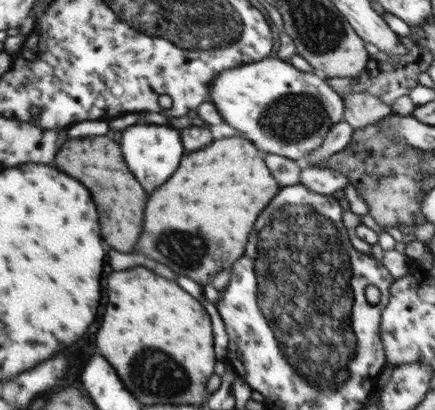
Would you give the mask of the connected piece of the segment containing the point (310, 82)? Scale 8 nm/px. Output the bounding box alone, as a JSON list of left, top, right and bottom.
[209,56,344,162]

